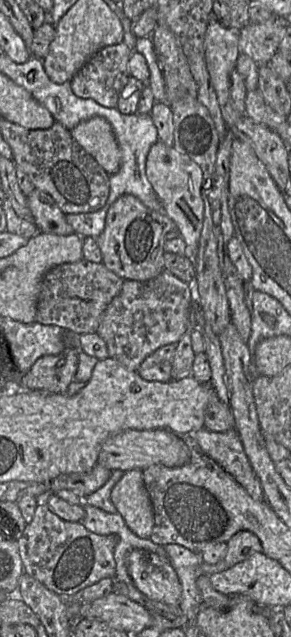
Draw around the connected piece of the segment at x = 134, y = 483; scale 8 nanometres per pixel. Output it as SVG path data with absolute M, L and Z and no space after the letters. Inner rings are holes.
M131 469L113 487L110 499L117 512L123 517L130 530L140 538L149 538L154 526L153 507L140 469Z

